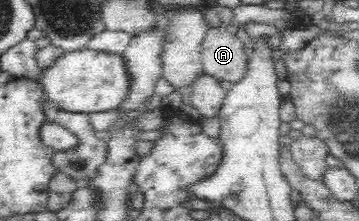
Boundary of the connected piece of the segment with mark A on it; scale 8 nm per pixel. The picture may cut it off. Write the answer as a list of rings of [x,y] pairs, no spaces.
[[[208,27],[202,41],[203,73],[218,81],[239,82],[247,72],[246,48],[225,27]]]

